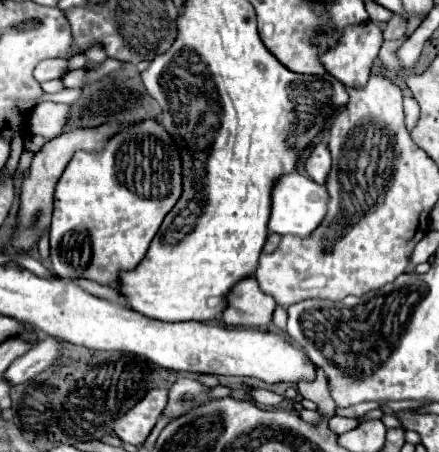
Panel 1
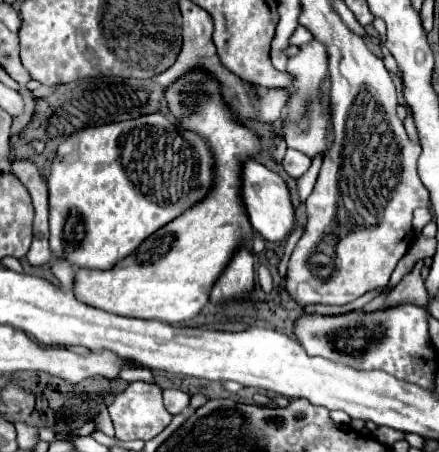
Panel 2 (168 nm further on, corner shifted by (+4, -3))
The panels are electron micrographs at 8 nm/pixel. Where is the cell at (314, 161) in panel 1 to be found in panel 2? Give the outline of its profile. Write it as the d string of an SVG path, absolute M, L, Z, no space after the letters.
M288 149L288 151L286 151L286 159L282 161L286 173L288 173L290 177L294 177L294 179L302 177L302 175L308 171L310 163L312 163L312 159L310 159L308 155L304 155L302 151L296 151L296 149Z

